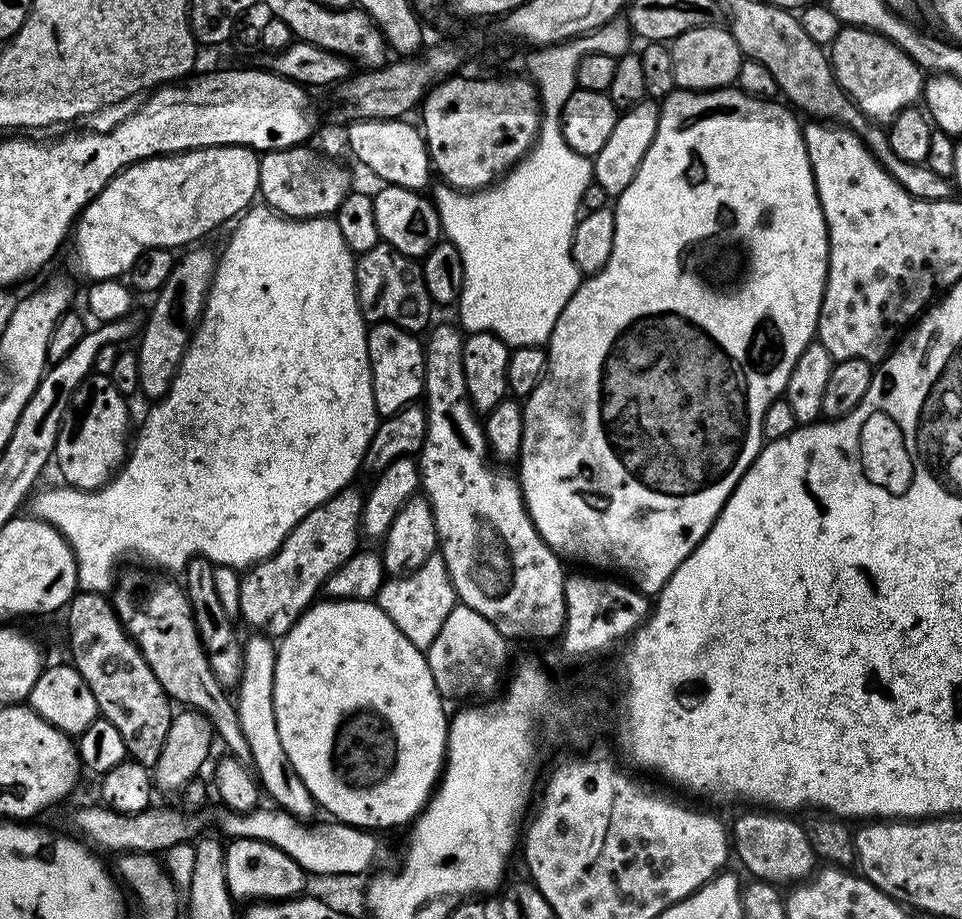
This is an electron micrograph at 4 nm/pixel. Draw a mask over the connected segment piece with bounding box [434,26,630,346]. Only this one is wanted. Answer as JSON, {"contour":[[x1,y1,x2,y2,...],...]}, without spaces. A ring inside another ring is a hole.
{"contour":[[612,26,604,30,589,32,575,40,566,40,559,46,544,46,539,49,540,64,530,73,538,85,542,115,536,142,529,148,523,160,509,168,495,184,475,190,461,190,451,186,440,186,434,195,436,213,447,243,452,244,458,254,462,254,464,289,458,301,460,320,458,324,465,333,493,332,509,346,521,344,543,345,551,336,566,302,578,291,582,274,572,261,572,232,581,215,580,203,594,184,592,160,578,154,565,142,560,130,560,114,570,94,577,87,576,67,581,56,587,52,599,52,605,47,609,56,621,57,629,51,627,27]]}

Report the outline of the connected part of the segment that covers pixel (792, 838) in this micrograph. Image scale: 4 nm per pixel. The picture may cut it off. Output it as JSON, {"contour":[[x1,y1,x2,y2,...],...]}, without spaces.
{"contour":[[748,810,745,816,740,816,736,820,736,825,731,825,730,840,734,845,734,856,744,863,744,868,748,872,753,872,755,879,760,882,779,885,780,880,800,880,803,876,813,875,812,867,818,864,818,857,812,853,812,847,808,841,808,835,804,833,804,824,801,821,792,819,788,814,773,814,768,810]]}

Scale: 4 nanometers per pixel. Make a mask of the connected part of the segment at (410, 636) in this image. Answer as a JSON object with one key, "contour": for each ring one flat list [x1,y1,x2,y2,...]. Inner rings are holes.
{"contour":[[438,552,433,553,418,570,405,576,387,579,376,599,379,608,398,626,407,640,423,652,433,644,446,620,446,615,450,614,457,602,444,559]]}

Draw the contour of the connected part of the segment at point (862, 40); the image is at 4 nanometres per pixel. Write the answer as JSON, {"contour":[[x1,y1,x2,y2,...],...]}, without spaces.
{"contour":[[841,27,830,45,830,59,837,82,869,121,890,122,902,110,913,107,921,99,925,73,897,44,876,32]]}

